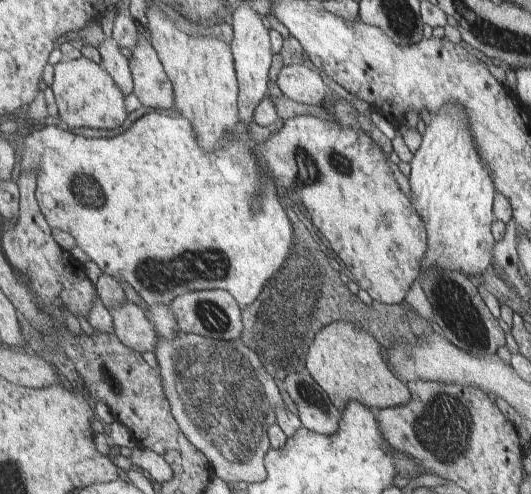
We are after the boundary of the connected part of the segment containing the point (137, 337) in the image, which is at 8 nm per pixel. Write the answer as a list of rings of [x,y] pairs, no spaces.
[[[129,301],[110,312],[114,317],[116,333],[125,344],[141,353],[150,352],[151,349],[155,352],[158,344],[153,340],[158,330],[137,302]]]

